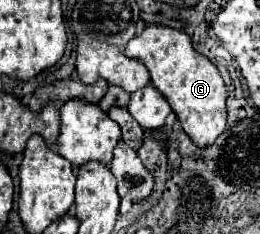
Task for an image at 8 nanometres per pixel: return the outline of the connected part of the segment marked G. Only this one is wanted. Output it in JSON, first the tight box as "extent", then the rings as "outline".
{"extent":[128,24,226,146],"outline":[[[146,24],[146,28],[128,42],[128,58],[138,58],[150,72],[152,84],[166,96],[182,128],[198,146],[208,146],[226,126],[226,84],[218,68],[192,46],[190,36],[164,24]]]}

